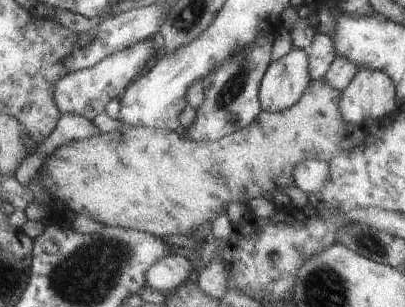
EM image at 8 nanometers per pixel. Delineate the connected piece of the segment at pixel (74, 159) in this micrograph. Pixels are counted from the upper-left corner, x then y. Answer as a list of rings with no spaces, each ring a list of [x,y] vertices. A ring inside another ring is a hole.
[[[323,77],[311,80],[299,100],[283,112],[261,111],[246,127],[214,141],[197,142],[174,131],[121,123],[118,129],[58,146],[39,168],[42,173],[40,183],[46,193],[61,200],[74,214],[82,213],[103,225],[145,231],[159,237],[168,234],[189,236],[198,225],[211,223],[229,202],[246,206],[256,196],[285,193],[286,188],[294,186],[290,174],[300,160],[328,161],[335,153],[349,152],[365,142],[368,130],[341,118],[337,108],[339,97],[340,91],[329,86]]]

